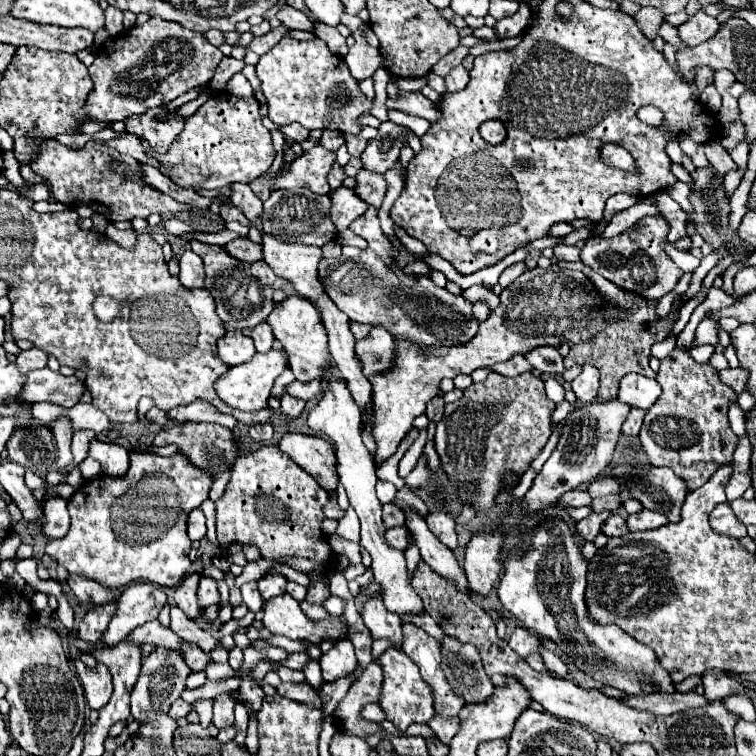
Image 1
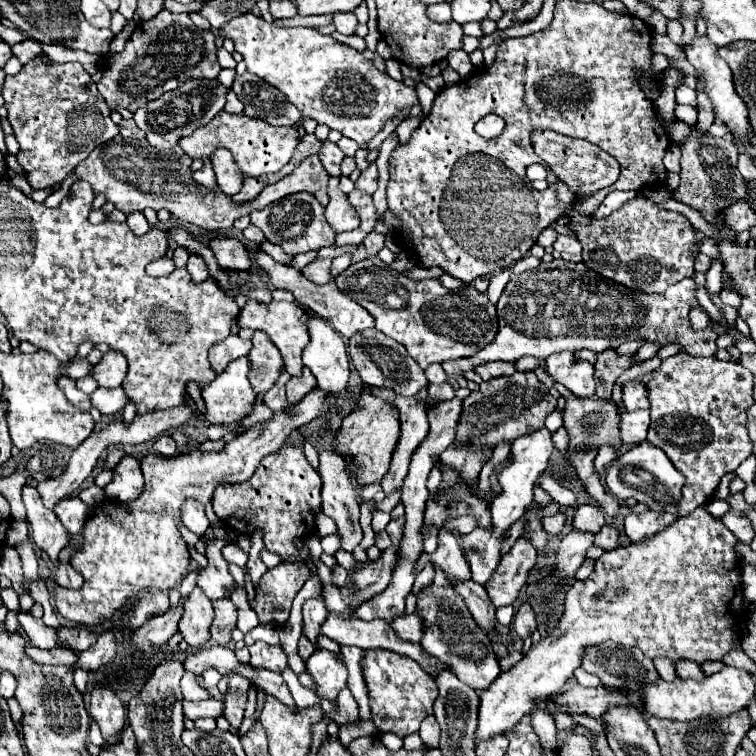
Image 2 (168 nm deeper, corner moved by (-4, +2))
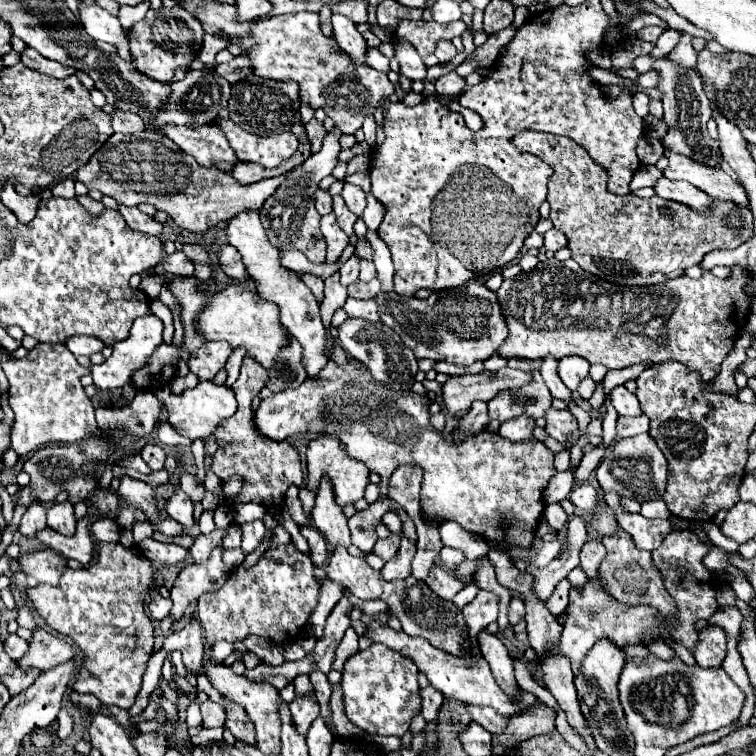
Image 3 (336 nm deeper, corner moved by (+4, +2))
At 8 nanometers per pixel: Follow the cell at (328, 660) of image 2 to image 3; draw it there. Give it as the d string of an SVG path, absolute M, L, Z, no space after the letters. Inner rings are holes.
M305 696L305 698L295 698L289 704L291 710L291 722L295 724L295 728L299 728L299 732L303 732L303 736L307 736L307 730L311 726L311 722L319 716L319 702L315 696Z

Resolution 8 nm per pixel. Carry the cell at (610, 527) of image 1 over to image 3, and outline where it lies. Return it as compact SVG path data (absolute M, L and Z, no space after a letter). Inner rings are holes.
M589 540L583 544L579 568L583 568L589 580L597 580L597 568L603 558L605 558L605 546L599 540Z

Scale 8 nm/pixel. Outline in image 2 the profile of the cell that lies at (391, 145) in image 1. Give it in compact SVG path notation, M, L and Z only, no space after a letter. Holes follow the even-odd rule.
M369 162L367 170L361 172L361 176L357 178L355 182L355 188L367 192L367 194L373 194L377 190L377 180L379 180L379 172L377 172L377 164L375 162Z

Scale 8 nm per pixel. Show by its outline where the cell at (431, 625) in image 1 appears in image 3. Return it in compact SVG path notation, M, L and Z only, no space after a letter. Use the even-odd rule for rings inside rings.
M349 594L349 600L352 606L361 608L364 615L372 616L388 610L385 602L381 600L362 601L352 594Z

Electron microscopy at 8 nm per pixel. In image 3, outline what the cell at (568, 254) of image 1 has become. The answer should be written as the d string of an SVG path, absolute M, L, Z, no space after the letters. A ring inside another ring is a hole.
M551 228L551 230L547 230L545 234L543 234L543 238L545 238L545 248L547 250L551 250L551 252L555 252L555 250L559 250L559 248L565 248L565 234L561 232L561 230L557 230L557 228Z

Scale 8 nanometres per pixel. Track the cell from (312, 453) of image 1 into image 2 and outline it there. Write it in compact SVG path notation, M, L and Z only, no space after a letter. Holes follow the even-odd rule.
M317 450L319 452L319 476L323 480L323 490L321 490L321 512L329 518L335 520L337 528L339 528L339 536L341 536L341 548L347 552L353 552L353 548L361 542L363 532L359 526L359 504L355 500L351 482L349 482L349 474L347 474L347 466L343 462L343 458L333 452L333 450Z

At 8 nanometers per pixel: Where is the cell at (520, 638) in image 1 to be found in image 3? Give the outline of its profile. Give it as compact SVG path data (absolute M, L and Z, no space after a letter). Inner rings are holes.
M511 596L511 602L509 602L509 624L515 626L517 622L521 622L525 616L523 612L523 600L519 596Z

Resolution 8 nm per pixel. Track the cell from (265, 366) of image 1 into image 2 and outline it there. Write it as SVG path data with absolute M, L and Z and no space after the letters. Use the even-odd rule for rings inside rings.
M249 358L233 360L215 382L203 388L205 424L231 424L253 412L257 394L249 382Z

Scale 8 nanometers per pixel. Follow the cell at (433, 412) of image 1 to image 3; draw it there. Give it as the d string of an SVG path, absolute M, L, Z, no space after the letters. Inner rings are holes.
M469 280L459 288L433 292L427 300L403 298L399 294L383 292L375 300L379 302L383 324L393 328L417 358L473 364L475 360L491 358L509 336L507 322L503 320L503 312L499 308L497 292L491 292L479 280Z

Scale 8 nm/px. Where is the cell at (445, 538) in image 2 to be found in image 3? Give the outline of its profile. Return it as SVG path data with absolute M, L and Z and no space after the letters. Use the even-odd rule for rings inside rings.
M435 566L433 570L431 570L431 574L427 576L427 586L439 596L439 598L443 598L443 600L453 600L453 596L463 588L463 582L461 580L457 580L451 572L447 572L447 570L443 570L441 566Z

